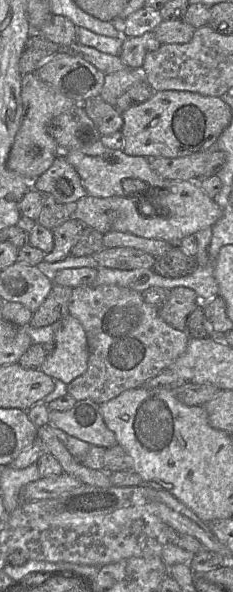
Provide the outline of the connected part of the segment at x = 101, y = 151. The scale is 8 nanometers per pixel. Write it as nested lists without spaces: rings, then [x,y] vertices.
[[[100,140],[90,146],[62,151],[69,164],[71,164],[86,190],[86,193],[95,197],[142,197],[145,192],[156,192],[156,187],[165,187],[165,182],[174,181],[162,178],[154,172],[149,160],[141,156],[129,156],[122,150],[105,147]]]

